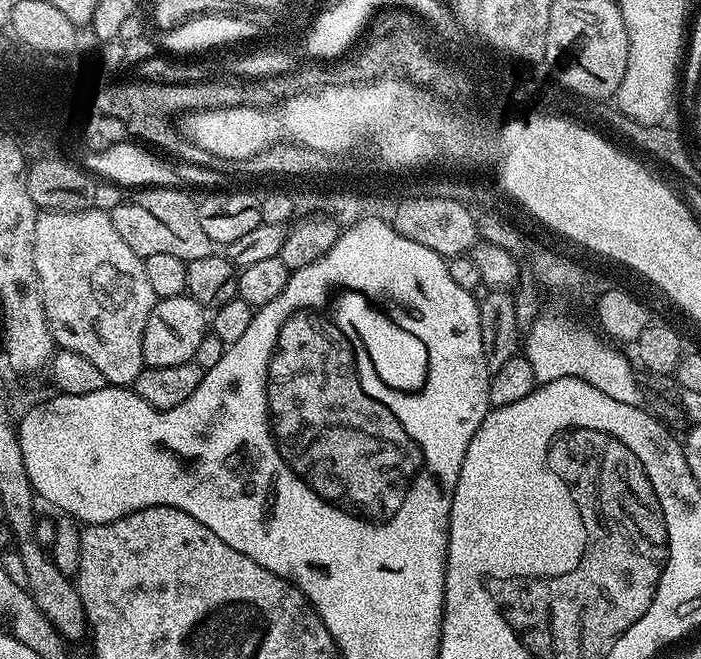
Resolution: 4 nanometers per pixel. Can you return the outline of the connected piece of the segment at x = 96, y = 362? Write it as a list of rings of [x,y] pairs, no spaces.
[[[90,207],[85,212],[40,212],[34,226],[34,270],[38,270],[38,282],[42,290],[42,306],[46,312],[46,322],[57,349],[82,354],[86,362],[91,362],[102,373],[102,378],[112,386],[135,385],[138,374],[144,369],[144,355],[142,354],[142,334],[146,330],[146,318],[150,318],[150,310],[156,305],[158,297],[154,290],[150,290],[150,281],[146,278],[146,270],[141,256],[134,254],[126,242],[114,230],[114,222],[109,213]]]

